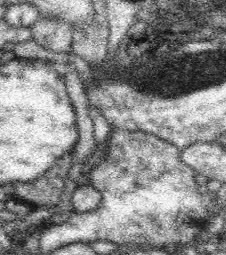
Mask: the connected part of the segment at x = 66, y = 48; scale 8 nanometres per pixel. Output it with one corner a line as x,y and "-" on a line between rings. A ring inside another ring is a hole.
39,17
31,26
32,39
54,53
73,53
72,29
68,23

